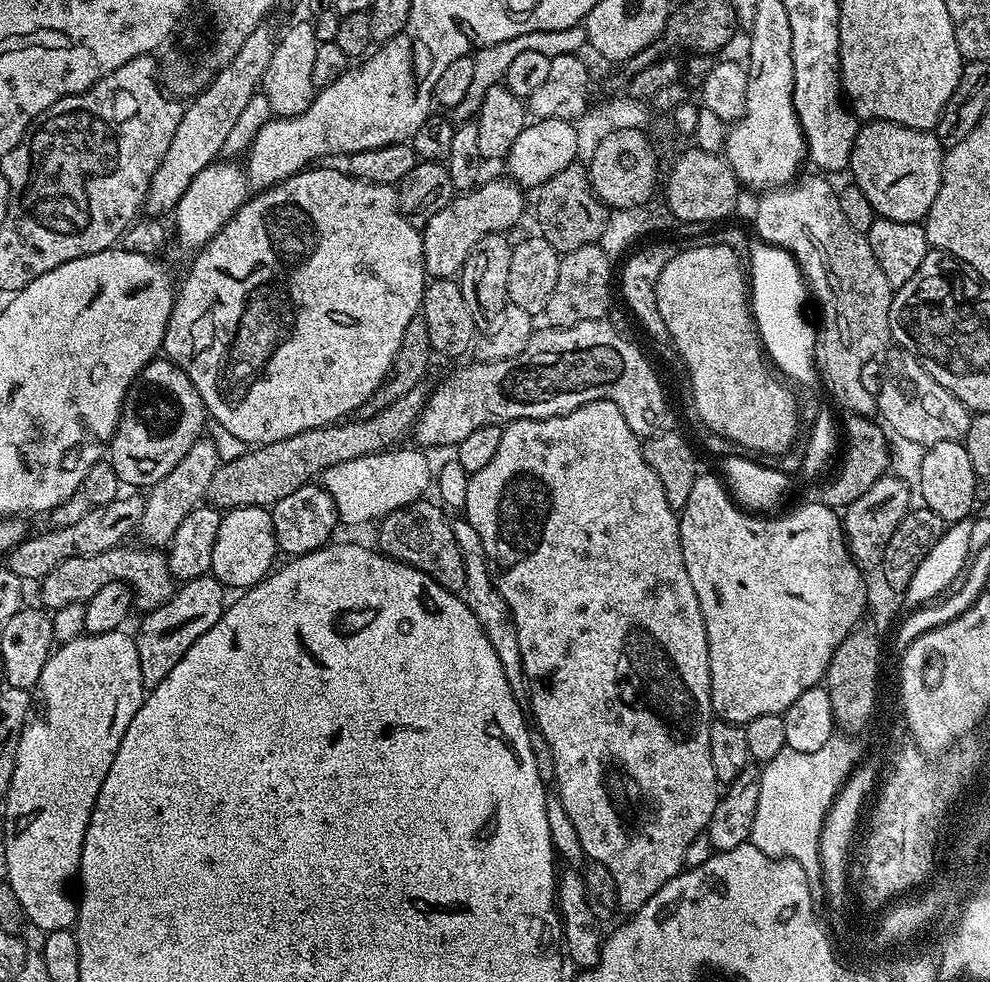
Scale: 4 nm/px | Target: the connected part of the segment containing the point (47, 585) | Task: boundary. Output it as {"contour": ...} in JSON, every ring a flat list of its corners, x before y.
{"contour":[[152,546,128,547,111,548,97,556,66,558,66,562,59,564,53,572,46,574,44,579,39,581,39,603,48,610,71,604,85,605,90,598,94,598,94,594,98,594,98,590,102,590,102,586,106,586,106,582,120,580,132,587,135,603,139,607,141,604,141,609,151,610,162,606,172,597,174,591,167,555]]}

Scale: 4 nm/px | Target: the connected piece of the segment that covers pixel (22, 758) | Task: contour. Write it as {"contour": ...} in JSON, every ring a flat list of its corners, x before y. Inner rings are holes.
{"contour":[[127,631,93,632,63,641,48,657,46,666,42,666,42,674,34,689,34,703,26,726,22,730,22,738,18,742,18,758,14,766,14,778,8,787,8,795,3,797,4,804,4,868,8,871,6,882,18,894,18,902,22,902,22,910,29,921,32,920,41,928,41,933,47,934,54,930,72,928,76,922,78,900,68,887,73,887,80,870,80,855,86,838,86,826,90,822,90,814,94,810,94,802,98,798,98,790,102,790,102,782,106,782,106,774,110,774,110,762,114,762,114,754,118,754,118,746,126,734,126,726,134,719,134,714,142,706,146,689,142,682,142,670,138,662,136,641]]}

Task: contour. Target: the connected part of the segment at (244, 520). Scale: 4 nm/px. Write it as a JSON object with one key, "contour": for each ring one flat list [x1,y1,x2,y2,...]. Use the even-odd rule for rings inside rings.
{"contour":[[229,508,220,517,218,538,214,541,214,562,211,575,225,589,247,590,273,571,277,563,278,549,275,540,272,513,266,508],[276,560,276,561,275,561],[273,563,273,564,272,564]]}

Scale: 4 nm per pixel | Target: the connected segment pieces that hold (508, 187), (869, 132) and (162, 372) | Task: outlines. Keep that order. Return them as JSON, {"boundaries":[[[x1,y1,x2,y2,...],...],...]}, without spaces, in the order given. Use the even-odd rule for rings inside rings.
{"boundaries":[[[484,180,468,191,453,195,452,201,445,208,438,210,438,214,434,214,430,222,422,225,424,270,429,277,459,277,463,268,465,271,472,248,480,236,487,232,507,233,508,228,519,222,520,215,524,212,525,193,519,184,504,180]],[[870,120,856,129,850,165,851,179,866,194,877,217,919,224,928,215,942,182,944,154,935,131,907,128,885,120]],[[167,358,149,362,128,389,128,397,120,411,120,421,110,445,110,462,118,474,121,485,132,490,148,490,166,478,186,450,201,439,206,421,204,403,190,378,178,365]]]}

